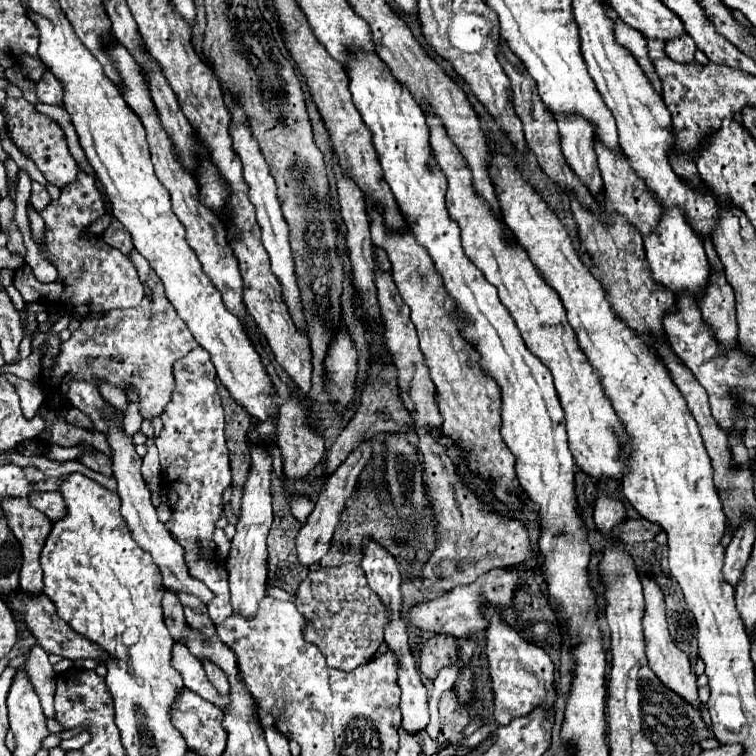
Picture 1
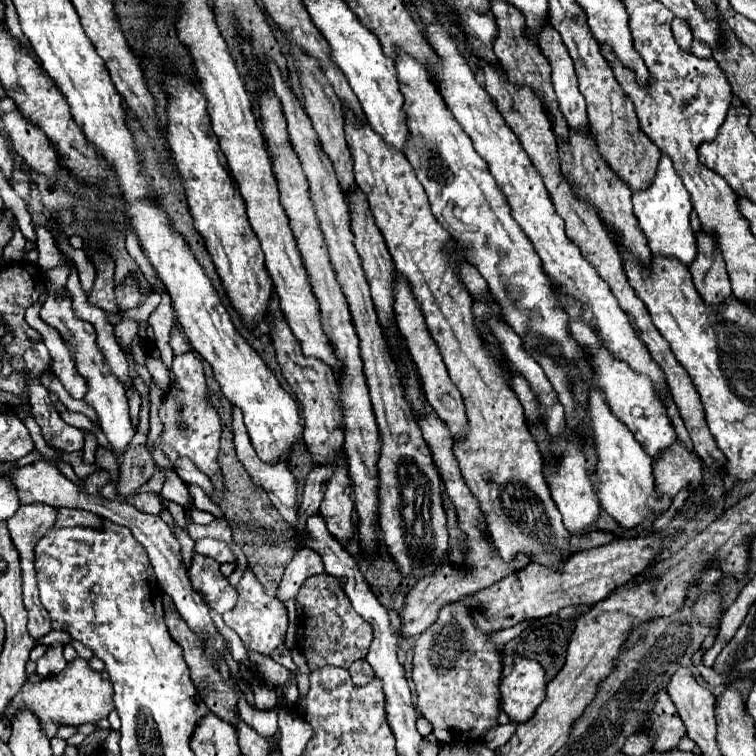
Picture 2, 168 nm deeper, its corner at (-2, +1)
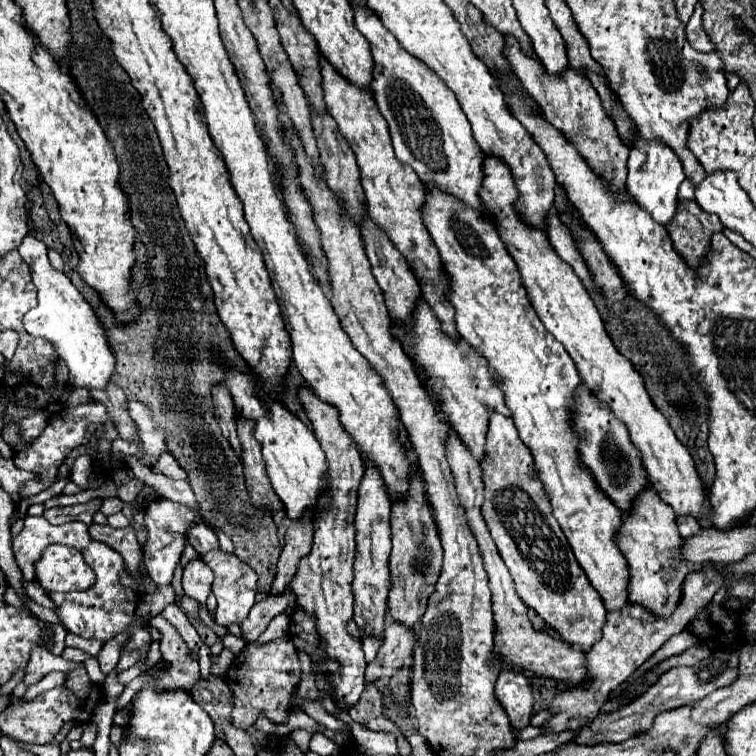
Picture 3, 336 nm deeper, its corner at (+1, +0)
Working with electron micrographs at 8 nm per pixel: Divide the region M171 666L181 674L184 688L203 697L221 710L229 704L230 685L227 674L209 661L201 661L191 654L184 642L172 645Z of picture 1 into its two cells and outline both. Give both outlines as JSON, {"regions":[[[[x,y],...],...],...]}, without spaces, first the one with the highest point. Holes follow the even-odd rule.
{"regions":[[[[175,642],[172,645],[171,666],[181,674],[184,688],[203,697],[203,700],[209,701],[221,710],[226,709],[229,704],[230,696],[220,694],[218,689],[210,683],[202,661],[191,654],[184,642]]],[[[204,660],[202,664],[205,668],[207,678],[209,678],[210,683],[215,686],[215,689],[218,689],[218,692],[222,694],[222,696],[228,695],[230,685],[227,674],[223,673],[221,669],[215,667],[215,665],[209,661]]]]}

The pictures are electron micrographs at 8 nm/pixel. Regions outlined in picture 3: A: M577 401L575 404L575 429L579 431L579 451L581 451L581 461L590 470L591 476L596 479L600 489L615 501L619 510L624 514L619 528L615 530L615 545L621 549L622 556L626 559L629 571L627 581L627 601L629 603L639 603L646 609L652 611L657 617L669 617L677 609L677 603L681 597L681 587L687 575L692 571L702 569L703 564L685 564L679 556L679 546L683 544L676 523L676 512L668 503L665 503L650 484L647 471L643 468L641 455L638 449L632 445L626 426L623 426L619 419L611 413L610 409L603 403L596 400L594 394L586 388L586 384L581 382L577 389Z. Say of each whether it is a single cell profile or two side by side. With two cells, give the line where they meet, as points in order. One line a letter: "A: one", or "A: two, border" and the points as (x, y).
A: two, border (648, 481), (627, 503), (625, 510)

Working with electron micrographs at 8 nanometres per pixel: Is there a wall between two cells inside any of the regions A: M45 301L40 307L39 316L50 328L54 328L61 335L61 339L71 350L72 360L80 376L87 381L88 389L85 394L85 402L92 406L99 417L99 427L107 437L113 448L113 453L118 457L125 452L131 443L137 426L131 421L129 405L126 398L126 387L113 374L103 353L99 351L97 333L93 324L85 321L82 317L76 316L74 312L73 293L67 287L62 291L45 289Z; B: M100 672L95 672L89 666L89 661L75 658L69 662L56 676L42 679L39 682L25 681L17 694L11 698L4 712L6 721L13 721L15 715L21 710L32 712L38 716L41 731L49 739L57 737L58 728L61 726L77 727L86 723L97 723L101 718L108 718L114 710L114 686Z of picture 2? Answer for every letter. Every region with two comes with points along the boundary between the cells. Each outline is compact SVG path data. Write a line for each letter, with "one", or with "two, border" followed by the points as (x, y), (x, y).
A: one
B: one

